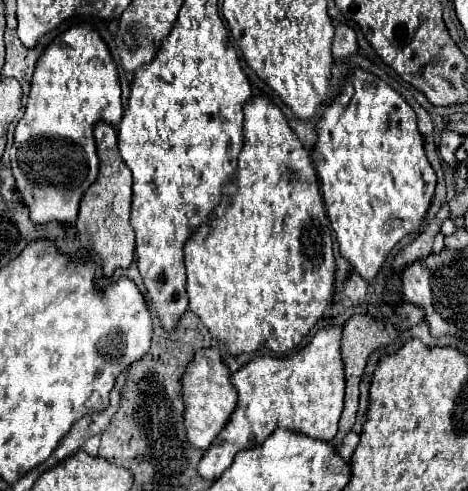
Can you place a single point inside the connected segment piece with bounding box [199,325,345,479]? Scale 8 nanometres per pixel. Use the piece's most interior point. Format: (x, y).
(306, 392)

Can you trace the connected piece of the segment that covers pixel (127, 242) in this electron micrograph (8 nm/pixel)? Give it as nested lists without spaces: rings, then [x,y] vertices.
[[[99,121],[95,125],[95,141],[99,155],[99,177],[85,191],[79,207],[77,233],[83,249],[93,249],[103,257],[103,275],[111,275],[117,267],[129,267],[135,253],[135,233],[129,223],[131,213],[131,171],[123,163],[117,149],[117,131],[113,125]]]

